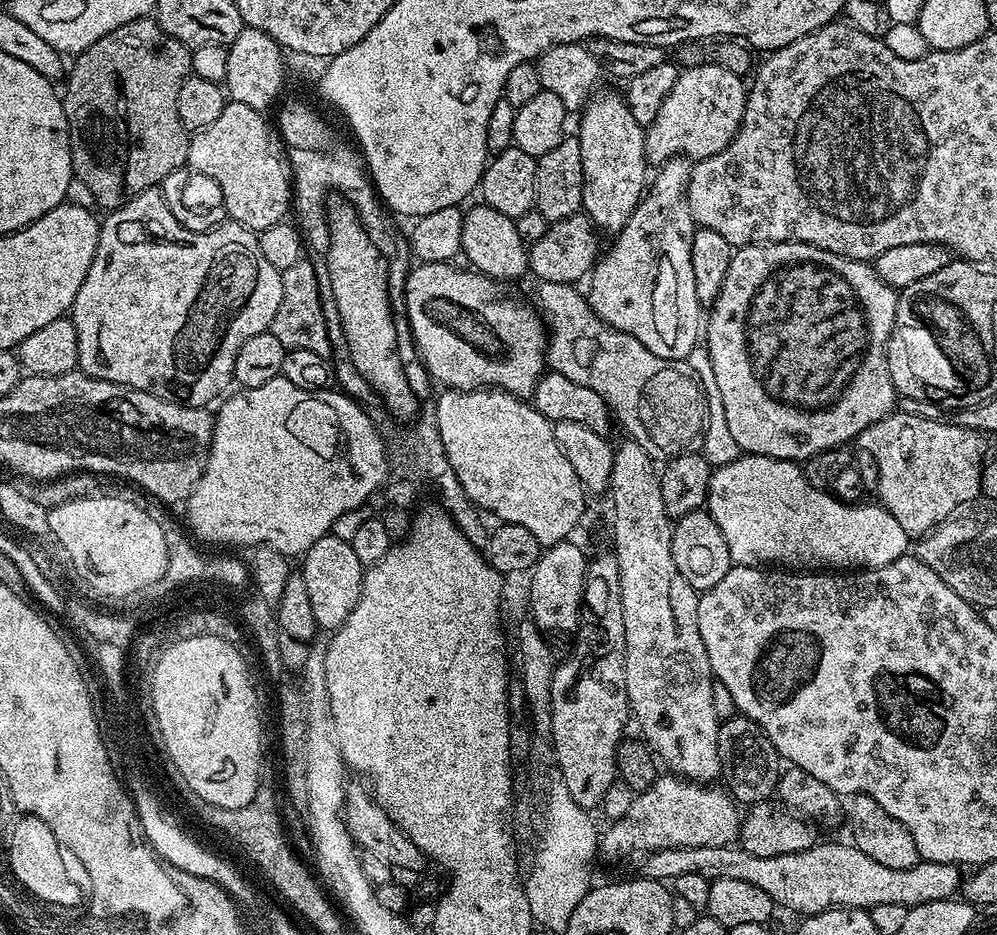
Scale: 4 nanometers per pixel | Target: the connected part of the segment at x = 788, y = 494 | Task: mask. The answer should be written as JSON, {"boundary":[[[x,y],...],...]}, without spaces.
{"boundary":[[[812,485],[809,488],[708,488],[706,510],[718,522],[718,530],[722,530],[726,546],[730,546],[733,565],[783,565],[788,570],[867,570],[886,566],[909,551],[910,537],[906,530],[879,503],[843,504],[840,501],[843,499],[827,496],[826,492]]]}

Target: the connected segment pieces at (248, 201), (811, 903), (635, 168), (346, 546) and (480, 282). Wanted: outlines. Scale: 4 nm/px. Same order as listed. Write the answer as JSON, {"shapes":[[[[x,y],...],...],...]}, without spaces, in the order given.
{"shapes":[[[[225,103],[222,114],[200,132],[191,133],[187,167],[207,174],[222,186],[224,210],[229,221],[260,233],[289,215],[293,203],[294,170],[288,165],[289,149],[274,127],[273,121],[250,106]]],[[[817,842],[810,850],[802,850],[798,854],[778,854],[774,858],[758,858],[758,854],[750,854],[735,843],[726,846],[678,846],[647,853],[643,860],[643,875],[647,879],[675,882],[682,874],[699,874],[700,877],[711,881],[718,878],[735,878],[766,890],[766,894],[770,894],[773,905],[780,907],[781,904],[792,912],[800,912],[801,917],[813,916],[828,908],[871,910],[874,906],[887,906],[889,902],[898,902],[902,906],[911,908],[913,904],[925,904],[955,897],[962,888],[961,869],[955,864],[921,860],[919,864],[910,866],[910,870],[890,870],[890,866],[881,866],[880,863],[874,862],[874,858],[862,854],[862,850],[858,850],[851,842],[845,844]]],[[[597,91],[579,113],[582,146],[583,211],[601,233],[617,234],[624,229],[630,214],[640,204],[650,180],[650,165],[644,155],[645,125],[634,122],[623,95]]],[[[331,534],[318,538],[318,542],[314,542],[314,546],[310,546],[310,550],[304,553],[302,563],[302,575],[306,591],[310,594],[310,606],[314,609],[317,629],[341,628],[346,618],[350,618],[360,597],[366,565],[358,562],[358,554],[354,554],[349,541]]],[[[417,263],[405,284],[406,310],[413,341],[425,370],[437,385],[457,392],[475,392],[498,388],[512,396],[531,397],[546,371],[546,324],[535,311],[523,308],[516,300],[507,300],[499,283],[475,270],[463,272],[455,263]]]]}

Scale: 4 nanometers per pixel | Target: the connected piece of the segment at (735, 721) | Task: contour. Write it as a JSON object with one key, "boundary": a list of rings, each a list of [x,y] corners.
{"boundary":[[[737,714],[721,723],[718,730],[718,758],[723,787],[737,805],[762,804],[775,793],[782,771],[782,757],[770,738],[764,735],[762,726],[758,726],[750,718]]]}

